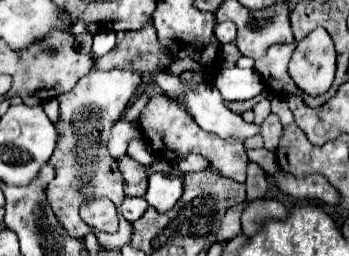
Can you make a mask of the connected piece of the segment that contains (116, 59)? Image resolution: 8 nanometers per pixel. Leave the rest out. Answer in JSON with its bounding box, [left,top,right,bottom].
[93,25,171,73]

